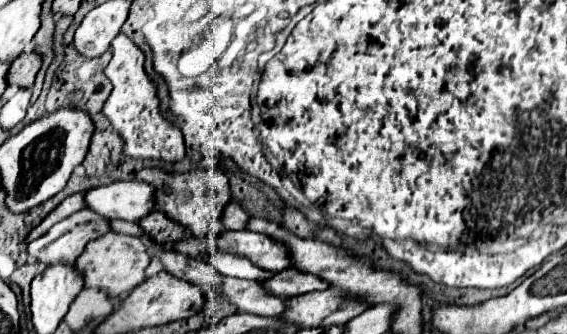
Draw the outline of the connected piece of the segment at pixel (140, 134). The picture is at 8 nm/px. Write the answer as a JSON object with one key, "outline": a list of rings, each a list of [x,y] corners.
{"outline":[[[117,34],[113,38],[111,50],[113,50],[113,58],[105,68],[105,76],[113,84],[113,90],[103,104],[103,114],[123,140],[123,156],[137,160],[151,158],[163,162],[183,160],[185,156],[183,136],[175,126],[171,126],[159,114],[159,100],[155,96],[155,86],[151,84],[151,80],[143,70],[143,62],[145,62],[143,52],[125,34]]]}

